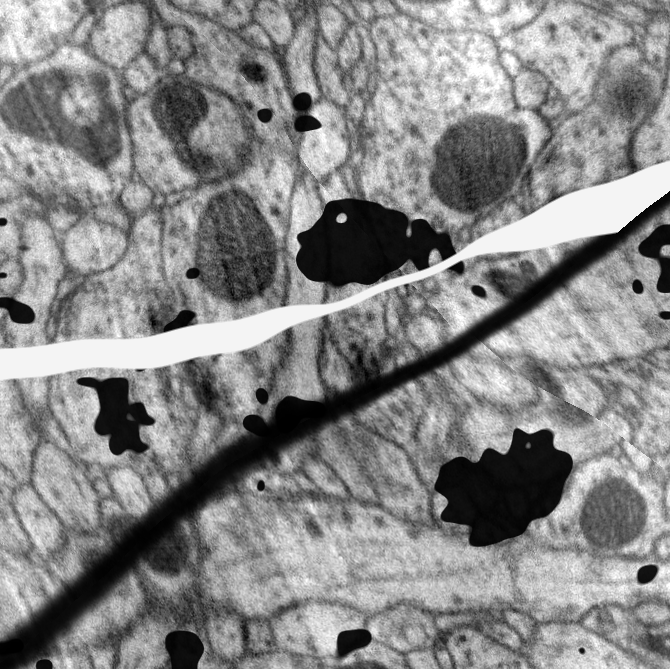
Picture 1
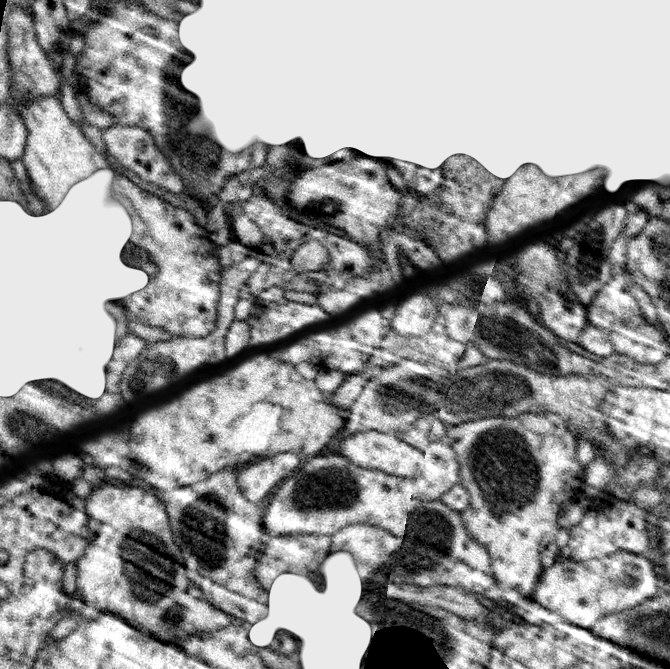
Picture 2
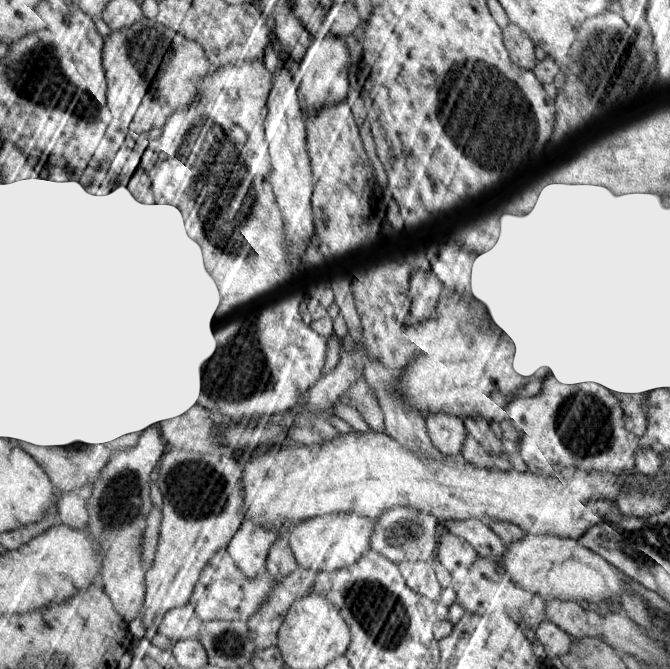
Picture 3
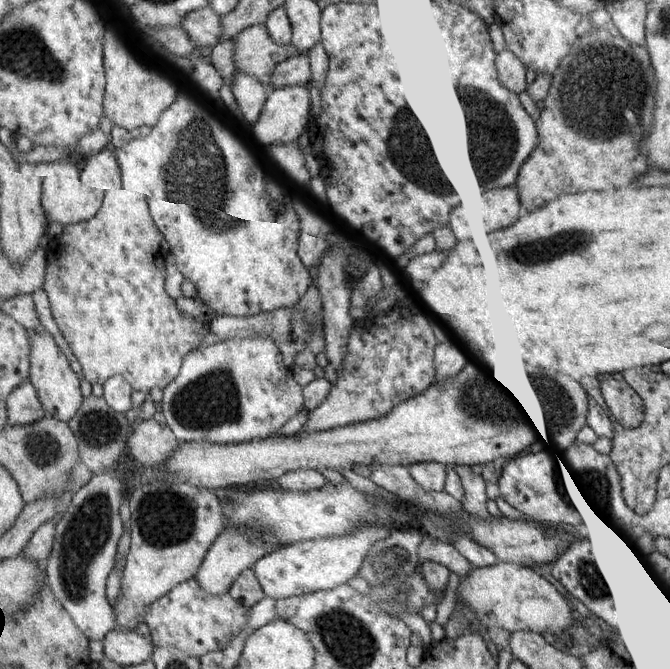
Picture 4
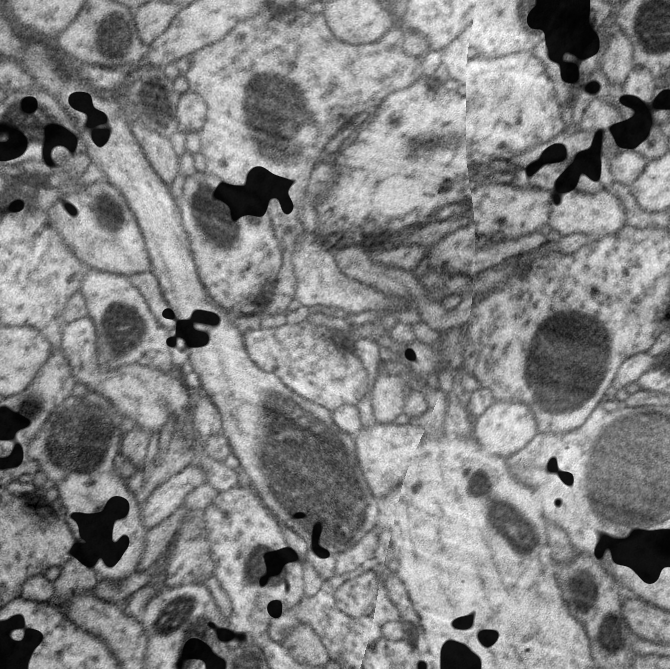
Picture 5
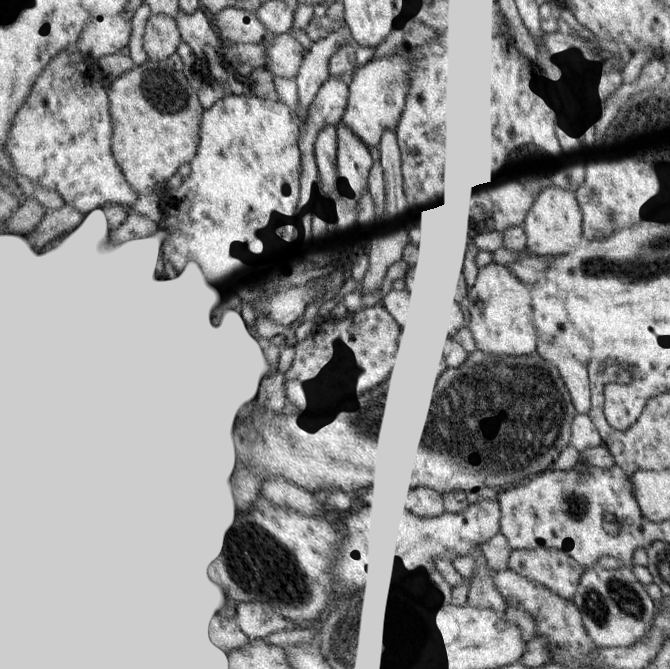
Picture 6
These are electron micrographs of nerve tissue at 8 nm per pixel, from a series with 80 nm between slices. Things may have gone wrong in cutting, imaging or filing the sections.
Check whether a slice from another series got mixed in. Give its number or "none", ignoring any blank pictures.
2

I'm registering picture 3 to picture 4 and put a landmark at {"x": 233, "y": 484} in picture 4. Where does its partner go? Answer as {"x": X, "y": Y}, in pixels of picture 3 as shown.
{"x": 266, "y": 451}

